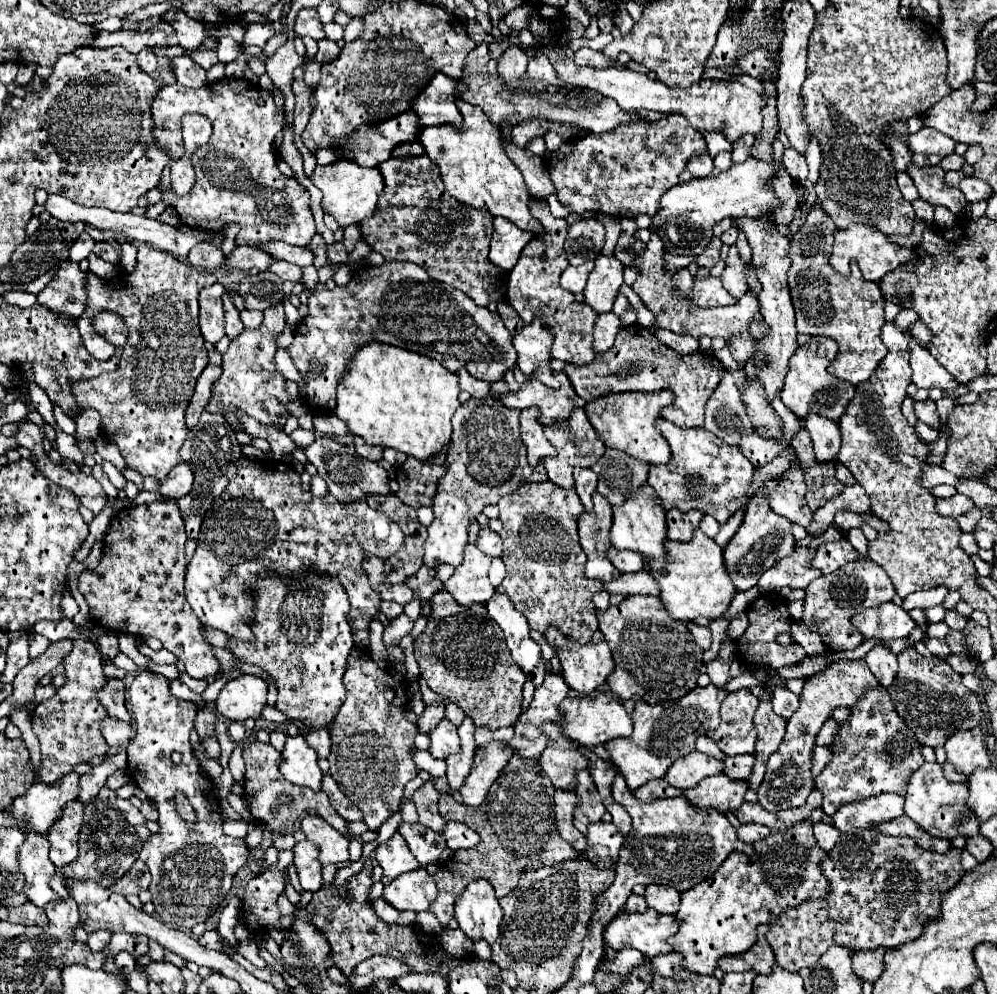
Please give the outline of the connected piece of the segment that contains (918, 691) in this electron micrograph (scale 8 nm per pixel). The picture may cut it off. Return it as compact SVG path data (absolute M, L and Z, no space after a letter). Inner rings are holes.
M905 649L897 655L899 671L895 683L887 689L895 711L907 727L915 733L921 745L939 747L947 741L953 731L973 729L981 721L981 697L961 685L961 675L955 673L947 663L929 661L921 657L915 649Z

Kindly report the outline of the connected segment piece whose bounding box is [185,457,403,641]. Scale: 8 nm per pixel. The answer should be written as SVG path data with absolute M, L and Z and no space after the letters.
M243 457L239 461L239 475L233 479L223 495L209 507L203 527L197 539L197 549L187 565L185 575L185 595L199 617L199 621L207 627L225 631L233 639L255 641L251 631L251 615L255 605L255 583L265 575L267 569L273 569L277 577L287 577L293 569L313 569L325 577L339 577L349 601L349 625L351 631L367 629L373 619L379 617L379 595L369 585L367 573L363 571L365 555L374 555L383 560L393 555L403 543L403 531L397 523L387 519L381 511L371 509L365 501L339 503L335 497L327 495L325 499L317 499L311 493L301 489L299 473L289 463L281 461L251 461Z

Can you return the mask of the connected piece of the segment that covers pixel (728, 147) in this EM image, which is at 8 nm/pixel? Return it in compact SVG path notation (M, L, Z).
M707 133L703 135L705 143L707 143L707 151L711 157L715 157L719 151L733 151L733 145L727 141L725 135L719 135L719 133Z

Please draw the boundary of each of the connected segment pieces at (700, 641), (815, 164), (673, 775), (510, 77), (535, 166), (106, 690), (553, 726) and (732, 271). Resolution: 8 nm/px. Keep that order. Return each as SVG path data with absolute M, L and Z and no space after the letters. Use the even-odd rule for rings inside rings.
M689 623L687 627L689 627L695 643L697 643L701 649L709 649L709 647L711 647L711 631L709 631L709 627L697 627L697 625L693 625L693 623Z
M813 137L809 151L807 151L807 165L809 165L809 181L817 181L819 177L819 167L821 167L821 149L819 149L819 141Z
M693 751L685 757L681 757L665 775L665 781L679 787L679 789L691 789L697 783L701 783L705 777L717 775L723 771L723 761L709 757L705 753Z
M511 45L505 49L501 61L499 61L499 75L503 83L519 81L527 71L527 55L519 45Z
M503 137L503 143L505 143L507 155L511 155L511 161L519 167L519 171L529 187L529 193L533 197L543 197L543 199L553 195L555 185L551 183L551 179L547 175L547 167L541 163L541 157L535 157L527 149L519 149L511 143L507 143L505 137Z
M109 679L107 685L99 691L99 701L111 717L119 717L125 723L131 723L131 715L125 709L125 685L121 679Z
M551 721L543 723L543 733L549 737L547 749L539 757L539 765L551 777L551 783L563 791L575 791L577 771L589 765L589 759L581 753L579 743L571 743L563 735L563 723Z
M735 245L729 249L729 257L727 257L725 263L727 263L727 269L723 271L723 275L721 275L719 279L721 279L723 287L725 287L735 299L741 299L745 293L749 293L747 275L749 275L749 273L757 273L757 271L755 271L755 265L743 261Z

